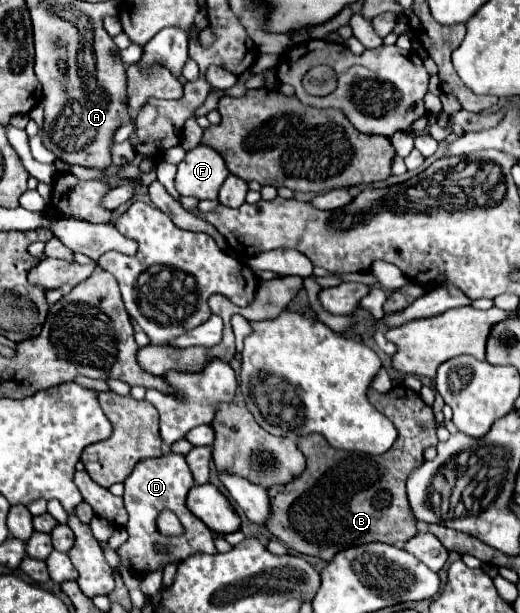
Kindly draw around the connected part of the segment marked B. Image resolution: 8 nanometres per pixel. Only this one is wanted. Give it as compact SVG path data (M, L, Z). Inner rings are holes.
M400 384L384 394L370 388L368 400L398 430L398 438L386 454L368 456L340 452L332 450L320 434L306 434L304 438L298 438L300 452L306 456L306 470L288 486L274 486L268 490L272 516L268 518L266 528L276 540L298 554L316 556L328 562L336 552L350 546L366 542L400 546L418 532L406 498L406 478L424 462L424 448L438 444L434 412L414 390Z

